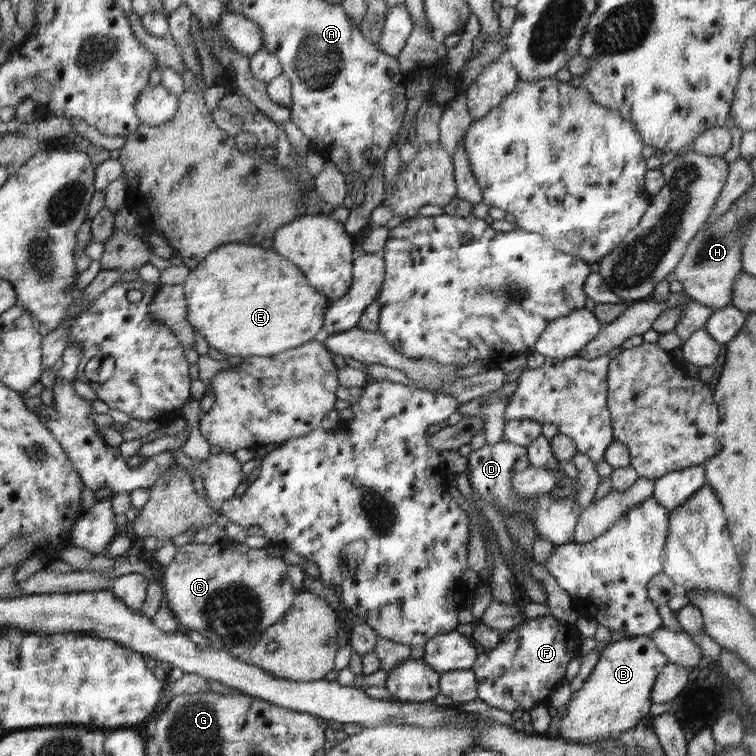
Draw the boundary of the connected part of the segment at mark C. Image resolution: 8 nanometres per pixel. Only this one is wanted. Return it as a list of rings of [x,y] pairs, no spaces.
[[[223,538],[215,544],[195,541],[177,547],[174,560],[162,574],[164,603],[177,616],[183,631],[197,631],[210,641],[216,651],[228,651],[240,661],[248,661],[250,651],[259,642],[263,632],[279,622],[296,600],[296,588],[288,578],[288,564],[281,557],[270,556],[266,549],[250,548],[245,542]]]

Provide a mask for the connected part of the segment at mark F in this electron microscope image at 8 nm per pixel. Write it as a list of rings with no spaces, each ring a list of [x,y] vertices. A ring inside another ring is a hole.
[[[551,614],[532,620],[528,619],[520,627],[503,634],[496,648],[485,650],[480,654],[479,660],[476,660],[475,667],[471,669],[478,680],[477,699],[488,706],[511,713],[520,708],[529,711],[531,708],[540,706],[540,702],[544,702],[554,690],[554,686],[564,678],[564,672],[570,660],[579,655],[581,640],[576,626],[563,623]]]

